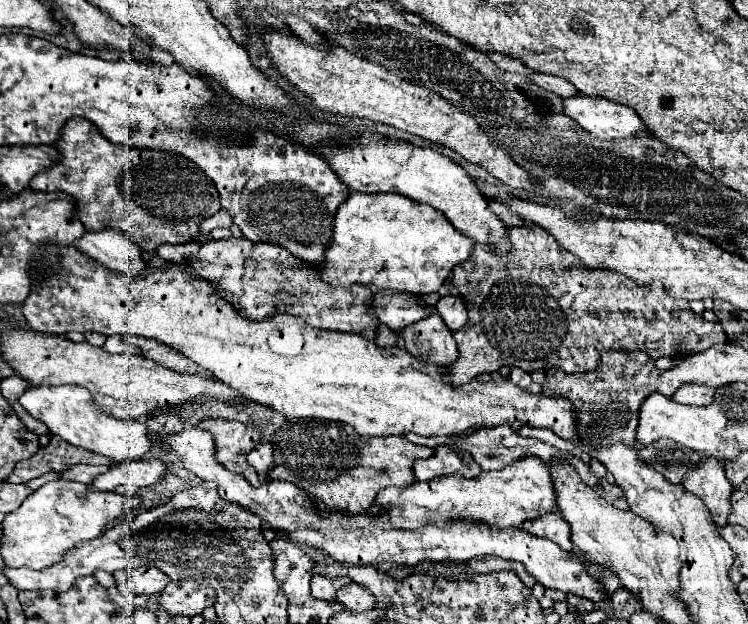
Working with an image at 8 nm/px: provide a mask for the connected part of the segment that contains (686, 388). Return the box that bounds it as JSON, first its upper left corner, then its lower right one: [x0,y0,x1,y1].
[672,384,716,406]

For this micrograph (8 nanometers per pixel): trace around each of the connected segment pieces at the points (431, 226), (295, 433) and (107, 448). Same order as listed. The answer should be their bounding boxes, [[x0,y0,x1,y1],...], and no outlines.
[[320,192,474,294],[268,420,430,514],[18,384,152,462]]

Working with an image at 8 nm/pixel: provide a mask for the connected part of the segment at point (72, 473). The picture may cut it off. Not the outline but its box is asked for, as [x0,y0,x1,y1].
[62,464,112,482]

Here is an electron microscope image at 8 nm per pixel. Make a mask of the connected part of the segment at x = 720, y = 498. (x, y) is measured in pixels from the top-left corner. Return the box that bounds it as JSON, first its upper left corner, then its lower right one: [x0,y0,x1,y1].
[682,456,732,526]

